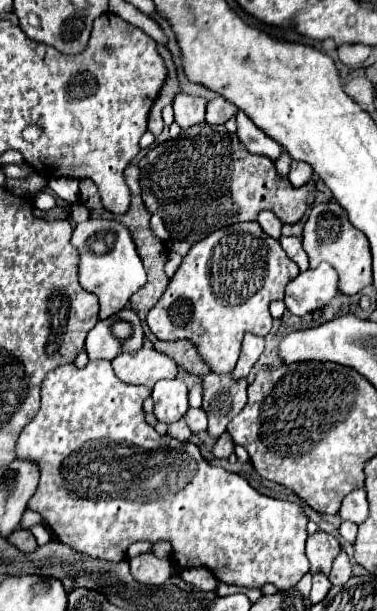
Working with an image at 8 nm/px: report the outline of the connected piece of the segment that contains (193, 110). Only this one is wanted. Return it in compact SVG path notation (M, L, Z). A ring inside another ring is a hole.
M179 92L173 100L173 108L175 108L175 122L181 128L189 128L195 124L205 122L205 106L207 100L199 98L199 96L189 96Z

